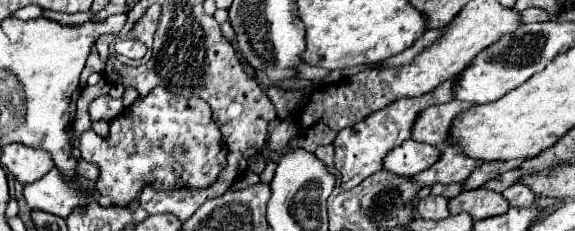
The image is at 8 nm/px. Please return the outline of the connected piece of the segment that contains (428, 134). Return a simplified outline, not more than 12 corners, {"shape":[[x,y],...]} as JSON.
{"shape":[[474,104],[428,106],[412,126],[412,140],[444,146],[454,116]]}

